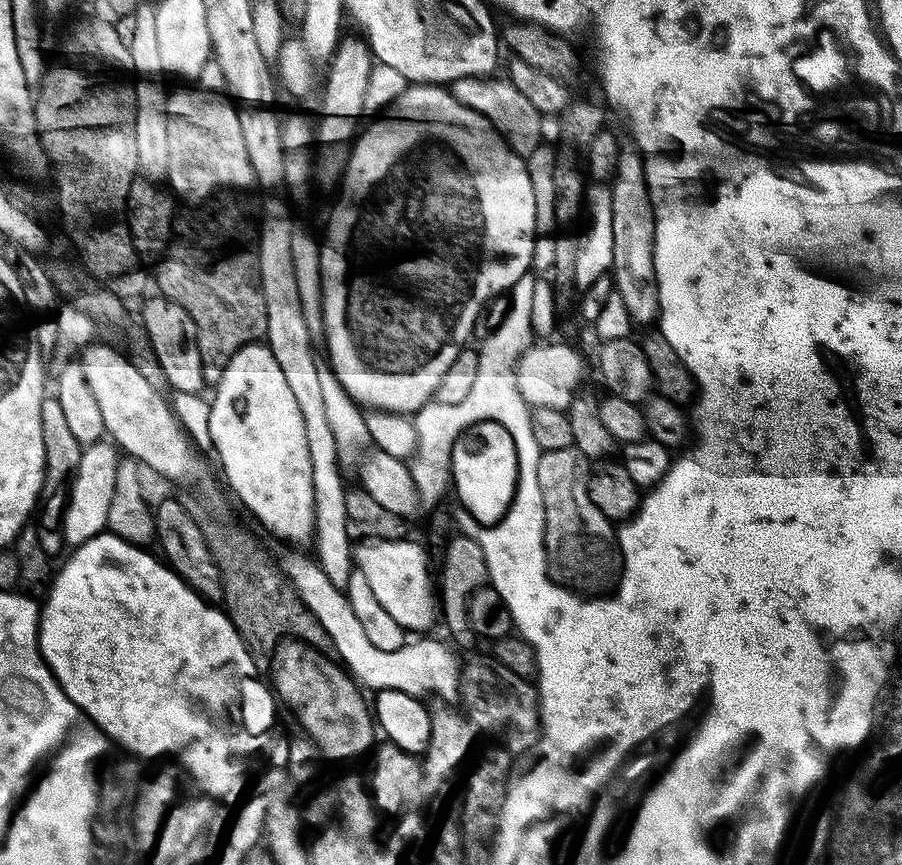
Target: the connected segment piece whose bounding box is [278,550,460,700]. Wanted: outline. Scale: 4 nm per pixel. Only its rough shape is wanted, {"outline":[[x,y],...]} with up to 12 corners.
{"outline":[[309,555],[278,567],[326,630],[347,671],[372,692],[459,695],[459,659],[426,667],[427,636],[378,650],[343,591]]}

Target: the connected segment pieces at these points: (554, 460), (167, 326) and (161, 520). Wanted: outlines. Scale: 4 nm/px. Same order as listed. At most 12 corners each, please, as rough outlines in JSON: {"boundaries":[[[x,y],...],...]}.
{"boundaries":[[[573,446],[540,453],[553,580],[618,576],[618,532]],[[153,294],[140,312],[172,392],[200,394],[204,367],[186,310]],[[179,499],[155,505],[154,540],[168,567],[209,602],[224,583]]]}

